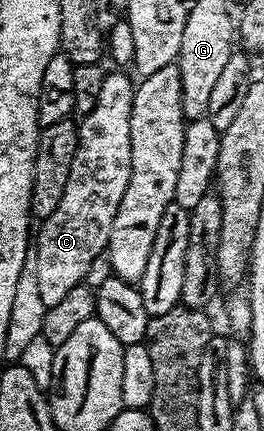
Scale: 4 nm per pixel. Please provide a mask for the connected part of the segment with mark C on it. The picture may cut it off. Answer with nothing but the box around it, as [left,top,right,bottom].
[33,72,135,304]

